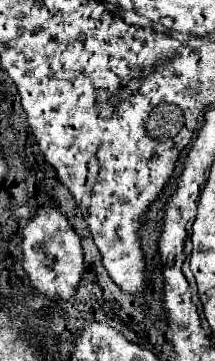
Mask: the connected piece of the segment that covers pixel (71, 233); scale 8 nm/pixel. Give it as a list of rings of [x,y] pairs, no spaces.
[[[43,207],[35,213],[35,217],[23,227],[23,269],[27,271],[33,287],[43,295],[69,299],[81,279],[85,269],[83,265],[83,249],[81,239],[75,229],[69,225],[67,217],[53,207]]]

